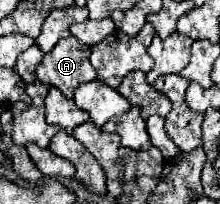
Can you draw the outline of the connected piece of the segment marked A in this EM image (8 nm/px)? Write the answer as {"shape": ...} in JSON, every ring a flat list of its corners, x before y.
{"shape":[[76,37,60,39,50,53,44,55,42,63,36,69,36,79,58,87,64,97,72,99,74,89,84,83,96,79,96,71,90,61,90,47,80,43]]}

